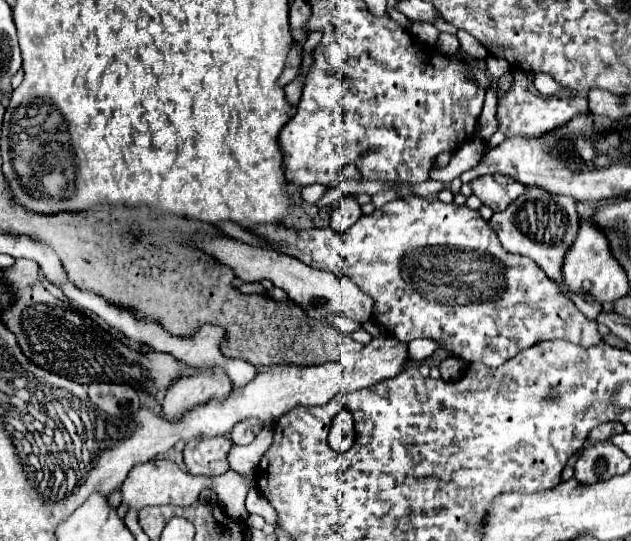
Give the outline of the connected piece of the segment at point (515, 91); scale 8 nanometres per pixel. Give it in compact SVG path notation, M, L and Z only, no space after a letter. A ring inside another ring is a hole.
M514 71L514 85L510 87L510 91L506 93L506 97L498 99L498 113L496 119L500 123L500 131L506 137L514 137L514 135L522 135L522 137L536 137L542 135L550 129L556 129L560 125L564 125L566 121L570 121L570 117L574 117L576 113L586 111L586 105L582 103L584 99L580 99L578 95L554 95L554 97L540 97L528 91L528 85L532 83L532 73Z

